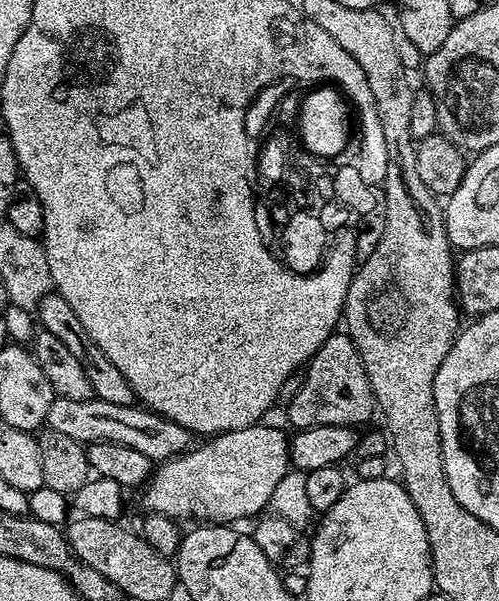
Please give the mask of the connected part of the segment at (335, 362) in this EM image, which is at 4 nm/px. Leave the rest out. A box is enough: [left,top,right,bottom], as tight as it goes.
[287,334,375,430]

